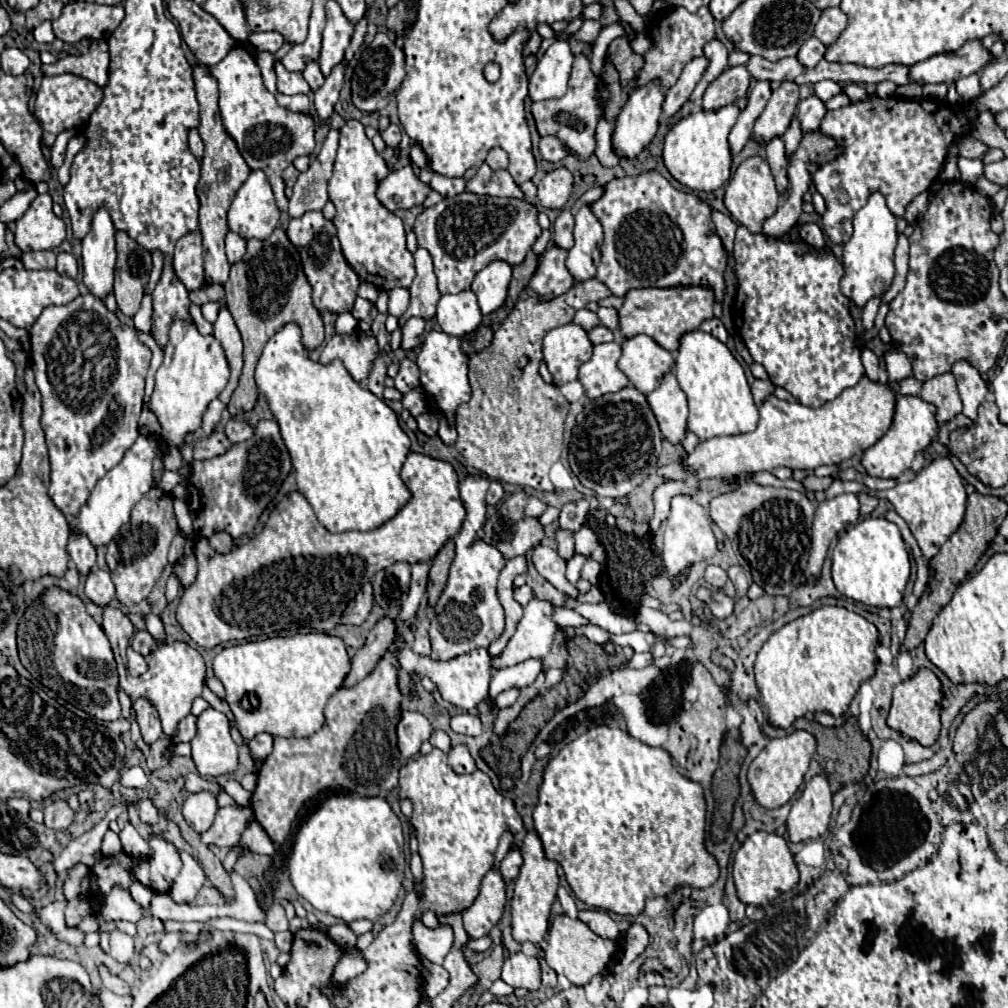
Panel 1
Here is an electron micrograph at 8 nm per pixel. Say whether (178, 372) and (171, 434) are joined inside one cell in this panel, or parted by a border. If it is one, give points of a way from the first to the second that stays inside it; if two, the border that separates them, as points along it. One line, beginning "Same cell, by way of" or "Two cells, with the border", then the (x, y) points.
Same cell, by way of (187, 405)

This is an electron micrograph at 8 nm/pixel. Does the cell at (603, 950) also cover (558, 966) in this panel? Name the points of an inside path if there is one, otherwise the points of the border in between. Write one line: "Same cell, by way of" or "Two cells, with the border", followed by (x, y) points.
Same cell, by way of (578, 952)

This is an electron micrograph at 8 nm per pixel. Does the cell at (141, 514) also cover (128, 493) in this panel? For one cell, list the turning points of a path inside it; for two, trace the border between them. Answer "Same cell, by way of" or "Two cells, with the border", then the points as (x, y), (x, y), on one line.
Two cells, with the border (105, 548), (120, 532), (120, 529), (129, 523), (132, 509), (143, 498), (144, 493), (147, 493), (151, 488)

